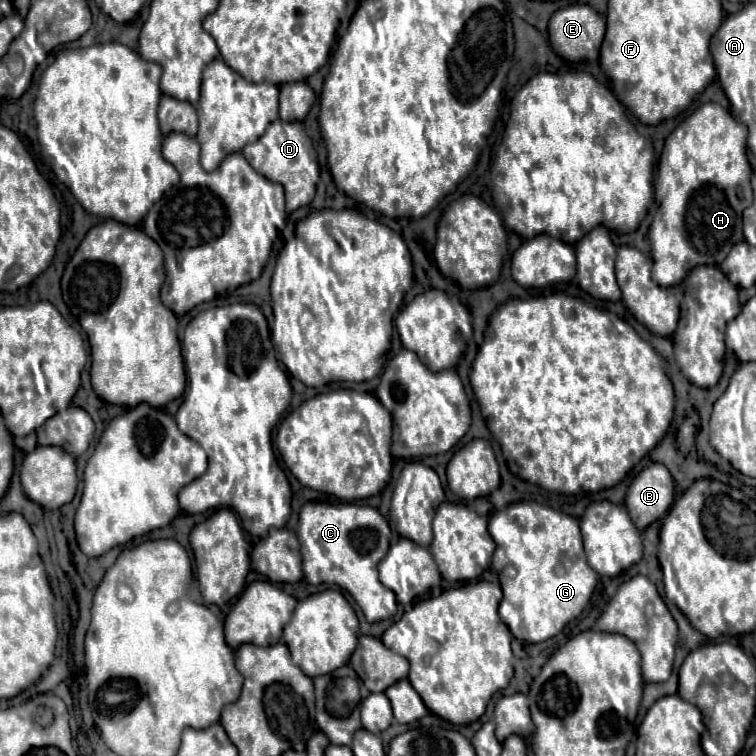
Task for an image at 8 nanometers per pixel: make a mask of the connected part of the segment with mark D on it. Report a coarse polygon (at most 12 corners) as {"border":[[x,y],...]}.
{"border":[[273,121],[243,147],[283,185],[287,213],[311,203],[316,152],[302,122]]}

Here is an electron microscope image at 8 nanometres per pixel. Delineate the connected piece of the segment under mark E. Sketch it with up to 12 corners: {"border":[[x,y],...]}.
{"border":[[589,5],[553,13],[549,43],[567,61],[597,59],[603,19]]}

